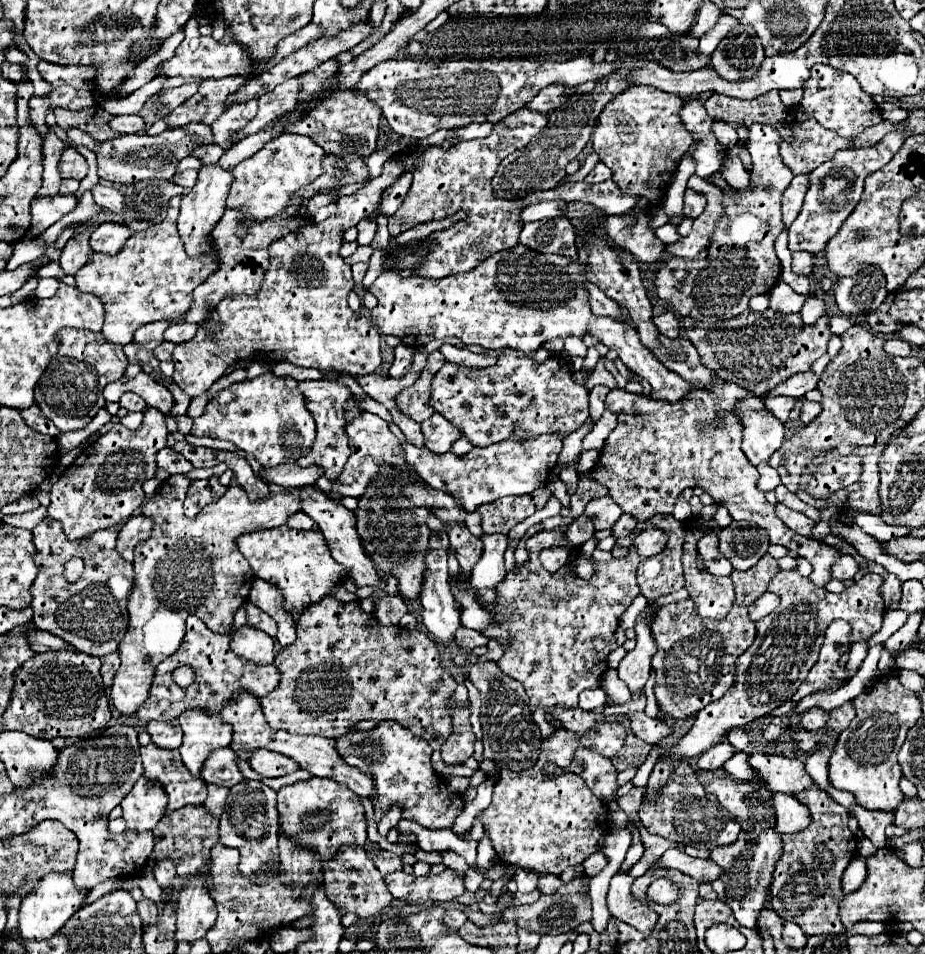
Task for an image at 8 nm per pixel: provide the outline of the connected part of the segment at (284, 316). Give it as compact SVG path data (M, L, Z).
M415 145L403 149L403 153L397 153L389 161L385 161L383 171L379 177L367 181L359 191L355 191L349 197L337 199L337 211L323 223L313 223L305 227L305 231L289 233L285 239L279 239L269 247L271 253L271 267L265 273L263 289L257 295L245 297L225 297L215 311L221 317L221 329L217 335L205 333L203 327L199 327L197 335L189 343L181 343L173 351L173 365L175 371L171 379L189 395L197 397L205 393L219 377L223 377L225 369L235 361L259 361L259 363L277 363L287 361L297 367L313 367L313 369L339 369L351 375L369 375L381 365L381 335L369 321L369 317L363 311L351 311L347 305L347 295L353 289L353 277L351 267L341 259L341 235L345 229L357 225L363 217L367 217L371 211L379 207L381 195L385 189L389 189L405 171L411 171L415 161L429 145Z

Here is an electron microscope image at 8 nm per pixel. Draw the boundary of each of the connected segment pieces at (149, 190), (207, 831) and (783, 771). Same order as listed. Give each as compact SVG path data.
M145 179L133 183L127 187L127 191L123 191L125 207L119 223L127 225L133 233L157 225L167 217L169 199L181 193L183 187L163 179Z
M185 805L173 813L167 813L155 827L155 849L151 861L171 859L181 879L191 879L209 865L209 851L219 841L219 819L215 819L203 805Z
M751 753L749 765L757 771L757 777L769 791L783 791L795 795L797 791L809 789L813 785L811 777L805 771L803 761L789 759L783 755L767 755L767 753Z

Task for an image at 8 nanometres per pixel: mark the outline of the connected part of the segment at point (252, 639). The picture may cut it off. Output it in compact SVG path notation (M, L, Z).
M241 625L233 635L231 635L231 649L233 653L255 661L255 663L273 663L275 659L275 651L273 651L273 639L251 627L251 625Z

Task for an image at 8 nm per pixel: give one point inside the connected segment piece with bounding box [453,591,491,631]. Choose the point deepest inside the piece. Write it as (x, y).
(472, 616)

